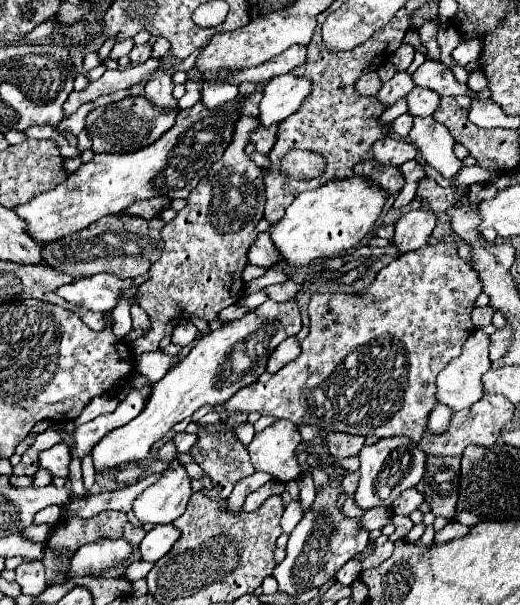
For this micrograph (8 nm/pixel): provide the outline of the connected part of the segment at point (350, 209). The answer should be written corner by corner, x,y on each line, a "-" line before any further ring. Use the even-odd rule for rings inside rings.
362,177
338,179
326,183
320,189
302,191
270,233
282,263
290,267
306,267
318,259
336,257
350,251
372,229
386,203
386,197
388,193
372,187

